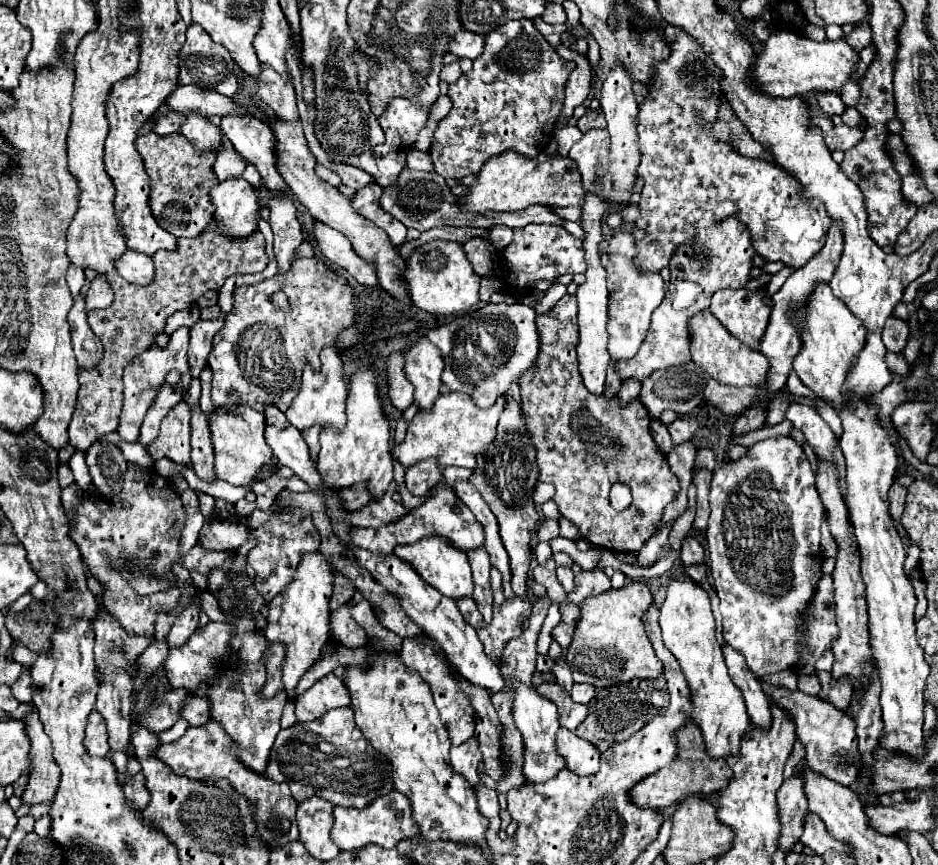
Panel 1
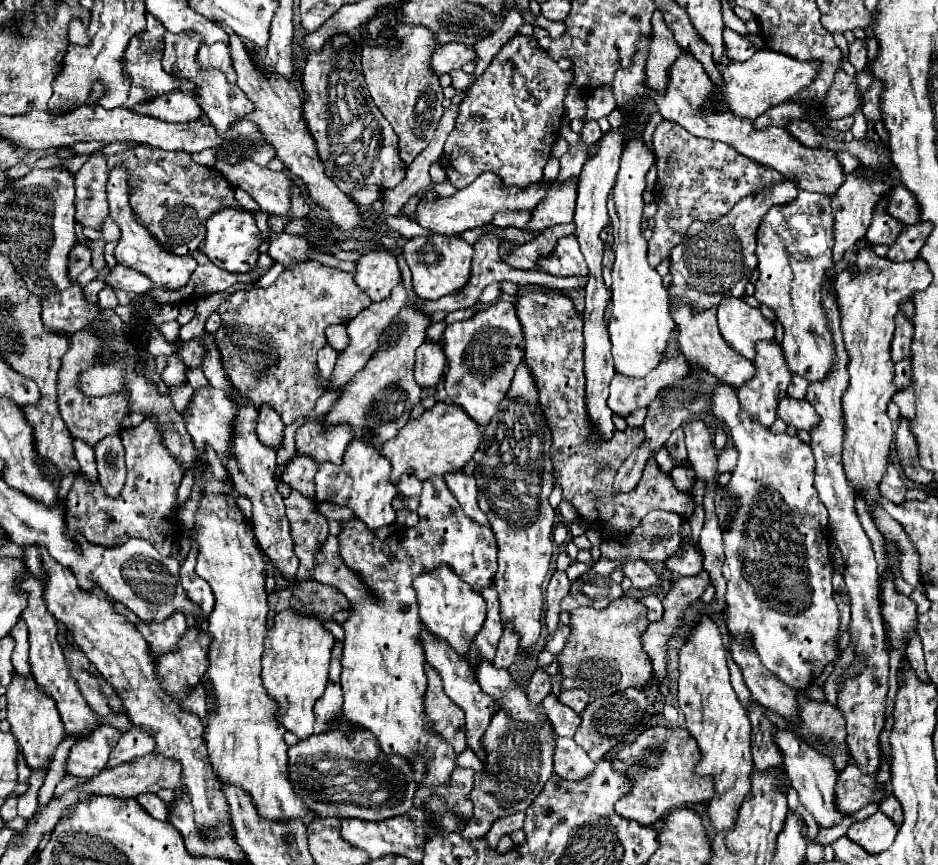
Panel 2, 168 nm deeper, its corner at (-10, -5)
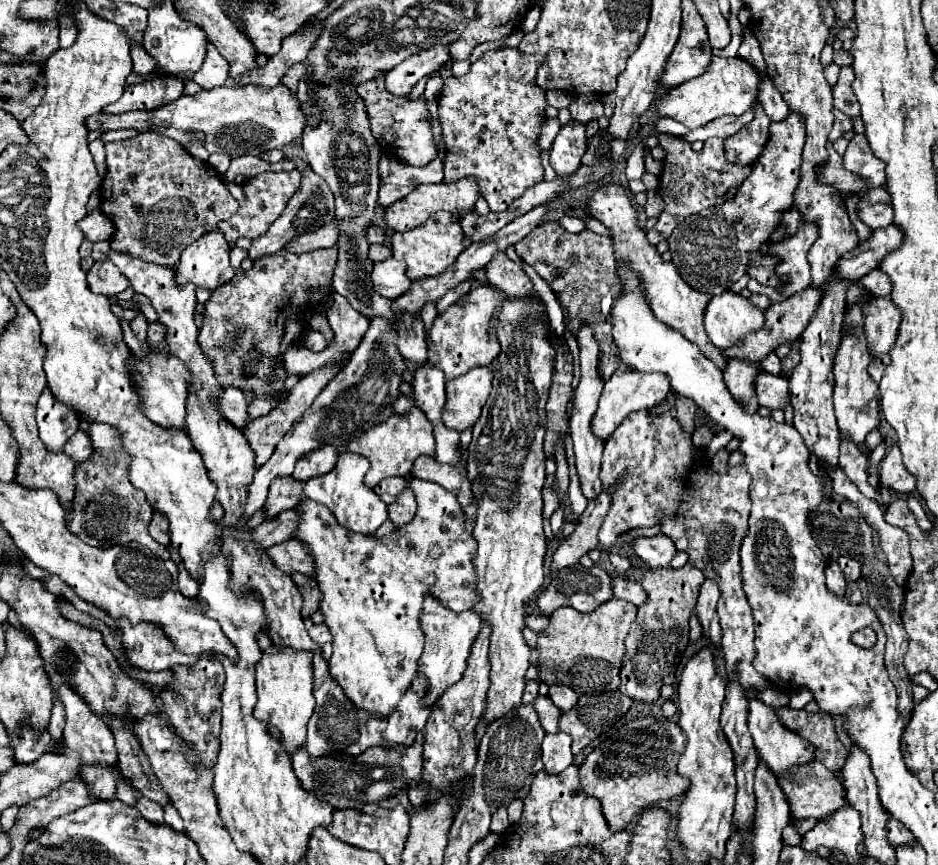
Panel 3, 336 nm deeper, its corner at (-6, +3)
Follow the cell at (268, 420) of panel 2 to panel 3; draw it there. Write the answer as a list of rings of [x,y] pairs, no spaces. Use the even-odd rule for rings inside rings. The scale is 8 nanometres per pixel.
[[[233,386],[223,388],[223,394],[219,396],[219,410],[237,428],[241,428],[241,430],[247,428],[247,424],[249,424],[249,404],[245,400],[245,394],[239,388],[233,388]]]

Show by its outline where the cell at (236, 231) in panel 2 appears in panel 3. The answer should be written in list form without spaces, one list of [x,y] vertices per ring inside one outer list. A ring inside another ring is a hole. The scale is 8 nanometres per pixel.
[[[219,228],[199,236],[195,244],[189,244],[177,264],[177,282],[183,286],[193,282],[203,288],[217,288],[235,276],[235,268],[229,262],[231,246],[223,240]]]

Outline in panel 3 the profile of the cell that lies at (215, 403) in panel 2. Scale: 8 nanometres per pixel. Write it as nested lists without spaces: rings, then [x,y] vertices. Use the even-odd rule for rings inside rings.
[[[151,348],[151,354],[145,360],[141,360],[141,358],[133,360],[133,380],[139,386],[141,408],[149,420],[153,420],[155,424],[159,424],[167,430],[171,430],[171,428],[181,430],[185,426],[191,374],[187,372],[187,366],[179,358],[167,354],[165,350]]]

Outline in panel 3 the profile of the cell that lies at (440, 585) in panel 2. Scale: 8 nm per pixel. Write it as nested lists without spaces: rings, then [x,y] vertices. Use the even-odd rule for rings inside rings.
[[[427,594],[423,600],[423,614],[421,614],[421,628],[425,632],[425,648],[419,658],[419,672],[429,678],[429,690],[425,696],[427,704],[435,704],[439,696],[461,678],[467,668],[467,656],[471,644],[475,642],[481,626],[481,616],[475,610],[465,612],[451,612],[439,598]]]

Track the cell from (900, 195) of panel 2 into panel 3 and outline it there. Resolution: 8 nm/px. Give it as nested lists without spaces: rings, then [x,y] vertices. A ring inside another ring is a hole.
[[[887,188],[869,190],[863,198],[859,198],[857,214],[873,230],[889,226],[893,222],[893,212],[891,212],[891,196],[887,196]]]

